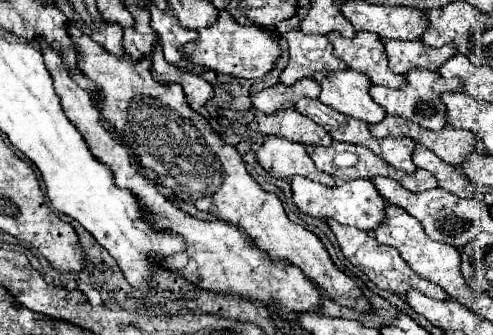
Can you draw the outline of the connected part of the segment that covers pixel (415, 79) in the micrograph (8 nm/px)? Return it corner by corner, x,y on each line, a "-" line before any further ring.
410,69
406,73
406,87
402,89
388,89
388,87
382,87
382,85
372,85
370,87
370,97
384,107
386,113
392,113
392,115
402,115
410,121
416,121
420,123
420,127
426,127
426,129
432,129
432,131
440,131
444,125
446,125
446,111
440,103
440,95
444,91
460,91
460,79
444,79
440,77
440,73
436,71
428,71
428,69

